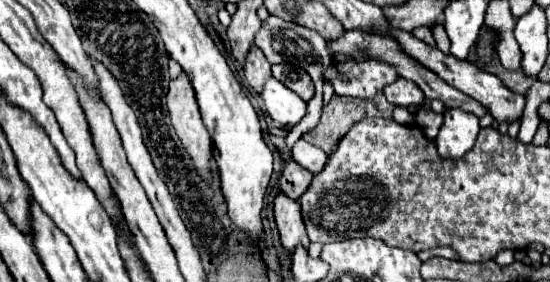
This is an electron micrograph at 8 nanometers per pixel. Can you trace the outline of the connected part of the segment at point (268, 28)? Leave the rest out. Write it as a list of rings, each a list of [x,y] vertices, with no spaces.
[[[268,17],[266,21],[262,21],[262,29],[256,33],[256,45],[262,49],[262,53],[266,55],[266,59],[270,63],[292,63],[296,67],[302,67],[314,81],[316,85],[316,97],[312,101],[308,101],[308,113],[306,117],[288,133],[286,137],[286,145],[292,147],[296,143],[296,139],[302,137],[304,131],[310,131],[312,125],[318,123],[320,119],[320,111],[322,111],[322,85],[324,85],[324,71],[326,67],[330,67],[332,63],[332,55],[330,55],[330,49],[328,49],[328,43],[316,33],[316,31],[310,31],[306,27],[300,27],[292,21],[284,21],[280,17]]]

